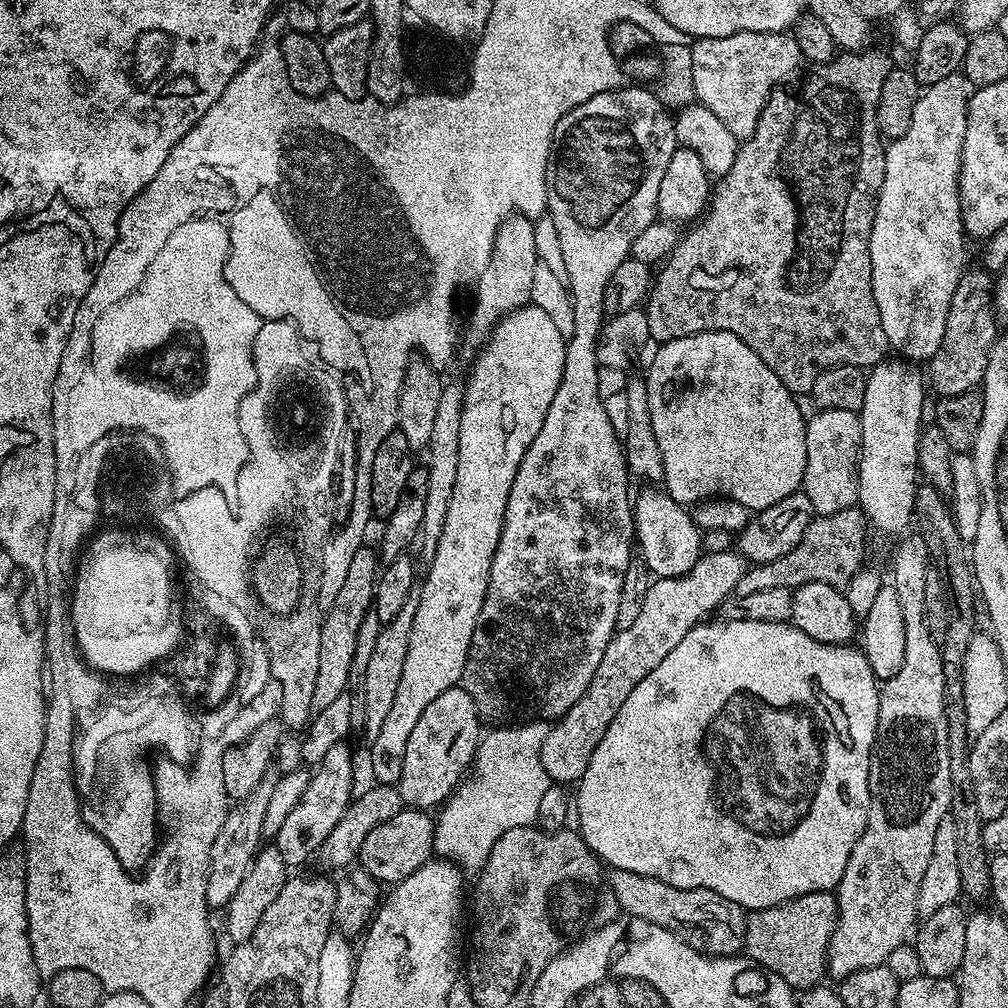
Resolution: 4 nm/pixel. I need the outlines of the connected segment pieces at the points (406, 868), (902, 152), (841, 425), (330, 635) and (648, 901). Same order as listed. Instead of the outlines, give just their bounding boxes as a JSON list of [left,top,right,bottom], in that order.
[[359,807,435,886],[870,72,970,362],[802,410,862,516],[313,546,377,713],[610,870,749,956]]

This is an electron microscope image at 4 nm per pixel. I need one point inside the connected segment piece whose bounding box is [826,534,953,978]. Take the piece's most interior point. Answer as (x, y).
(910, 781)

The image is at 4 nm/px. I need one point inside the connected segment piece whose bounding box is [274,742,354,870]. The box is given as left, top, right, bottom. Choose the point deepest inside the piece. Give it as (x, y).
(329, 791)

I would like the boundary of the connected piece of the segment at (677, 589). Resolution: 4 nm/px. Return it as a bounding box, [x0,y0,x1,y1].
[542,550,745,786]

